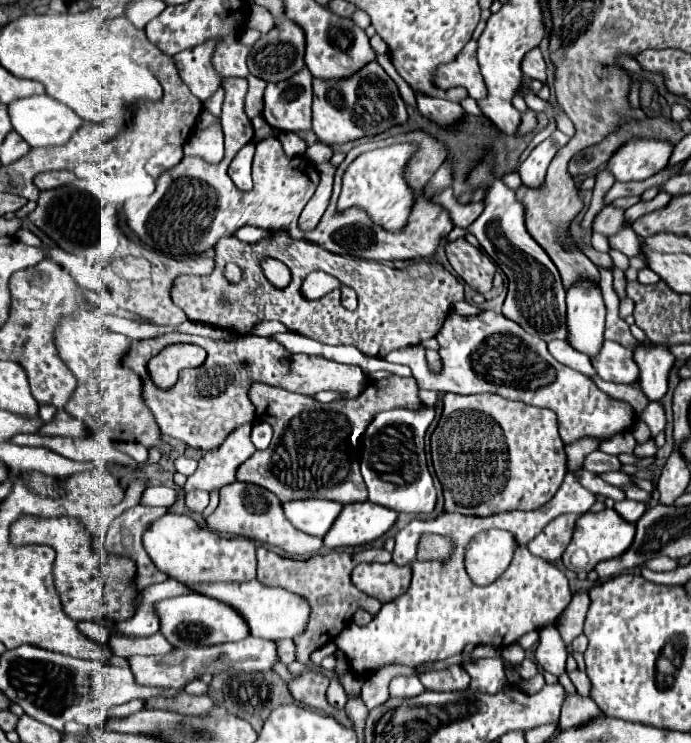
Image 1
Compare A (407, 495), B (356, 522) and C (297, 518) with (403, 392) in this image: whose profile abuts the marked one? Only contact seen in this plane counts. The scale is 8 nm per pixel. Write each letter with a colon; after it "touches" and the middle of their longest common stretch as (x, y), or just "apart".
A: touches (387, 411)
B: touches (355, 502)
C: touches (315, 498)

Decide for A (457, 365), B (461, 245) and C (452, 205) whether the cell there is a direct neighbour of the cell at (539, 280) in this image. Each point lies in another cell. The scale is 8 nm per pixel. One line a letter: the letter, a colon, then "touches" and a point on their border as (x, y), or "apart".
A: touches (522, 327)
B: touches (490, 257)
C: touches (482, 211)

